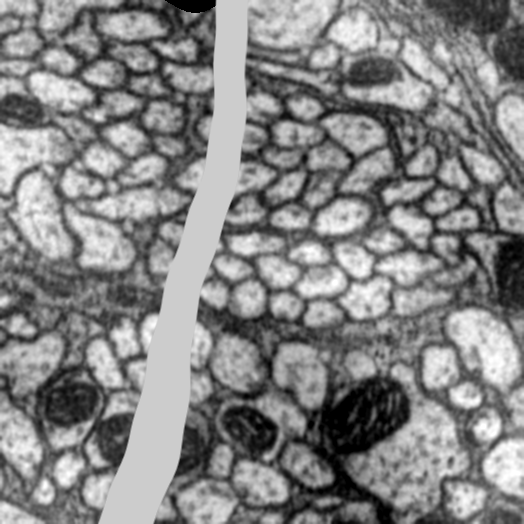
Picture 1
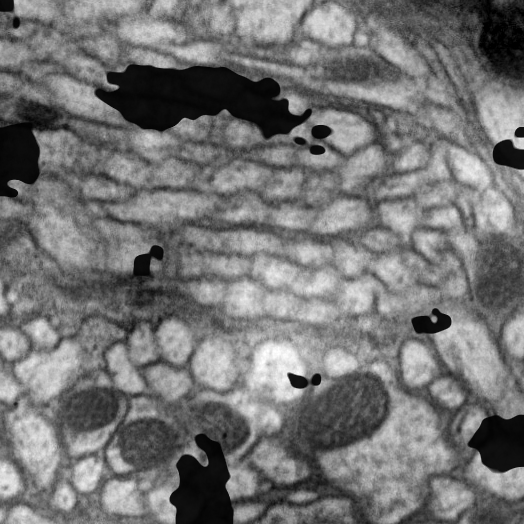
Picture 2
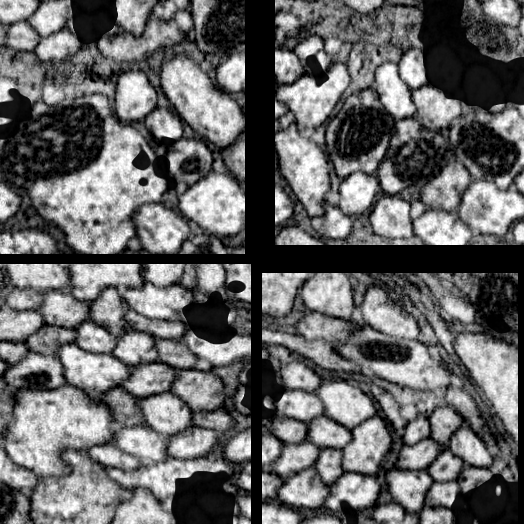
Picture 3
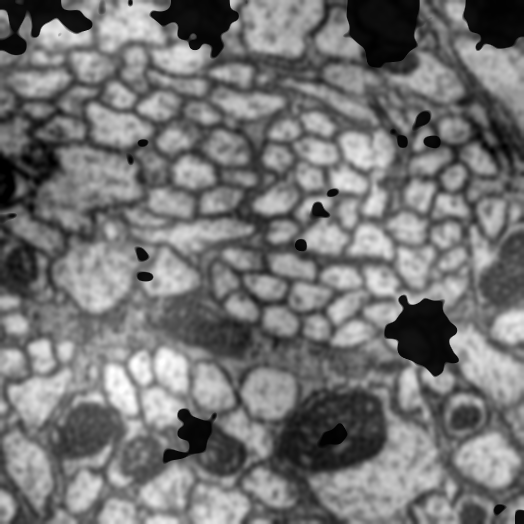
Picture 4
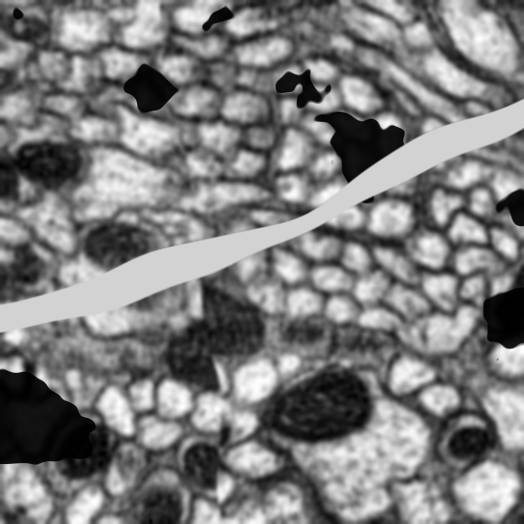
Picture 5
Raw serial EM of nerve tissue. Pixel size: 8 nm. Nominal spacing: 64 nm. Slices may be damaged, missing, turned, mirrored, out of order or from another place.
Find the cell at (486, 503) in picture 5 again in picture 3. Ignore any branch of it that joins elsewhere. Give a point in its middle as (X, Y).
(218, 205)

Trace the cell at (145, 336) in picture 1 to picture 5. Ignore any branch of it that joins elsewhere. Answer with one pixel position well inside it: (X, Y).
(174, 401)

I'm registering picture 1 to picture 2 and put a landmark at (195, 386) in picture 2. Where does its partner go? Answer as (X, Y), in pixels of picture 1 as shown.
(216, 390)

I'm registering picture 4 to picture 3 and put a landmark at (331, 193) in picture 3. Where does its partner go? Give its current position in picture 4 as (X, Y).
(60, 491)

